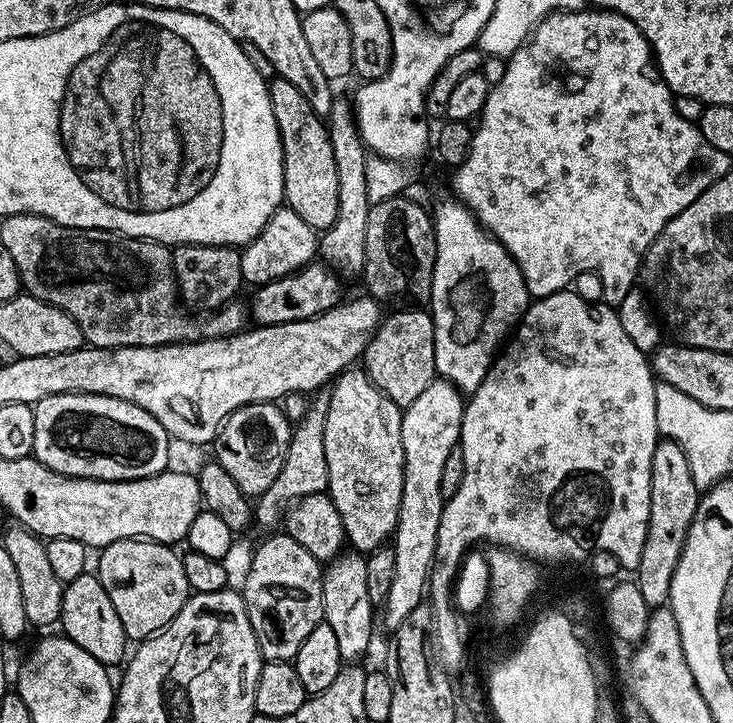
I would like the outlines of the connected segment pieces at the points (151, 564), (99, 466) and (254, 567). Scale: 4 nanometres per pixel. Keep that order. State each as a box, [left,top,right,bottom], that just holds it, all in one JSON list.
[[94,540,189,642],[32,392,169,480],[242,534,324,661]]

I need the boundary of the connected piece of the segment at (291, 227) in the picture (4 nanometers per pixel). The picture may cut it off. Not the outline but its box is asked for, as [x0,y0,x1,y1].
[240,206,318,286]

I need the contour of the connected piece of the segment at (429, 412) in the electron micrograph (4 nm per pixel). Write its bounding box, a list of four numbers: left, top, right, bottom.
[384,380,466,630]

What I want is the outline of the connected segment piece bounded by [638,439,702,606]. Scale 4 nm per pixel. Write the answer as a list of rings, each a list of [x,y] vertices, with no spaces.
[[[661,439],[650,466],[650,522],[638,569],[641,594],[649,606],[668,603],[670,578],[674,578],[674,570],[680,561],[686,534],[696,517],[701,495],[701,489],[694,486],[694,474],[690,474],[690,462],[686,462],[682,448],[672,440]]]

